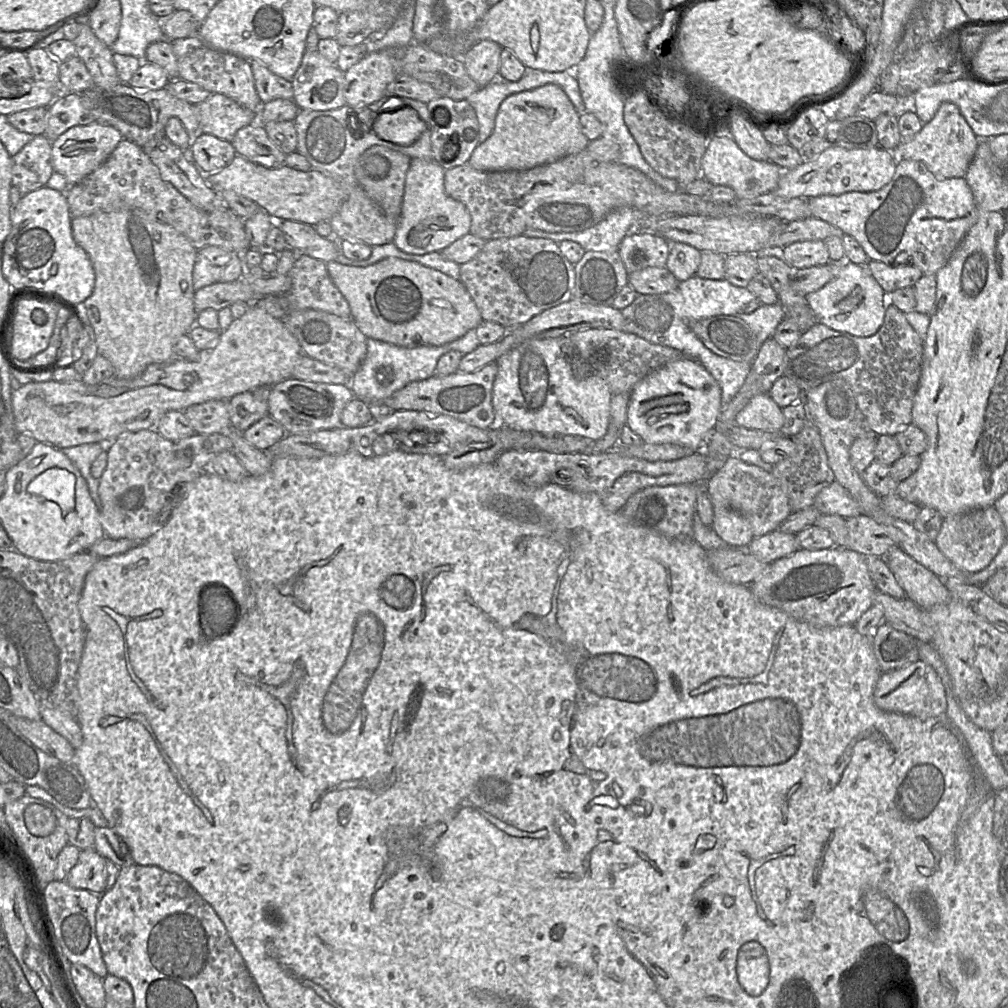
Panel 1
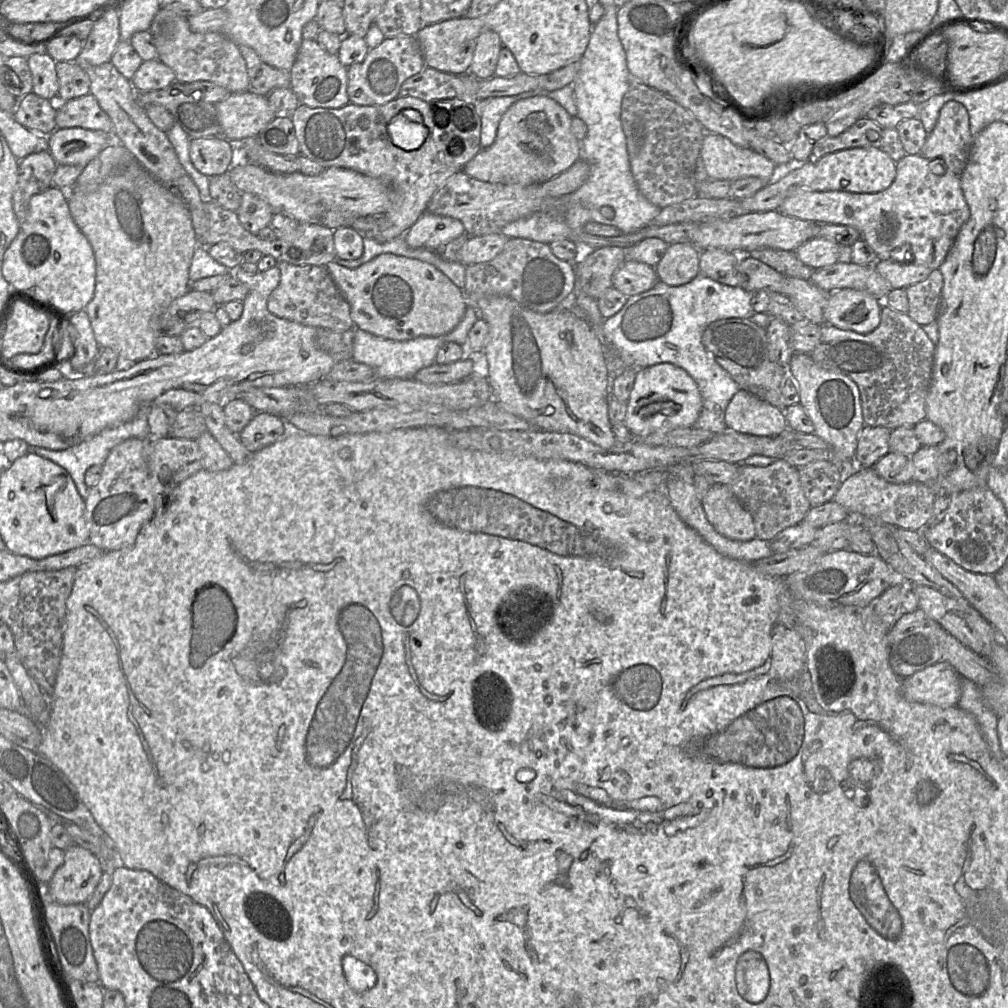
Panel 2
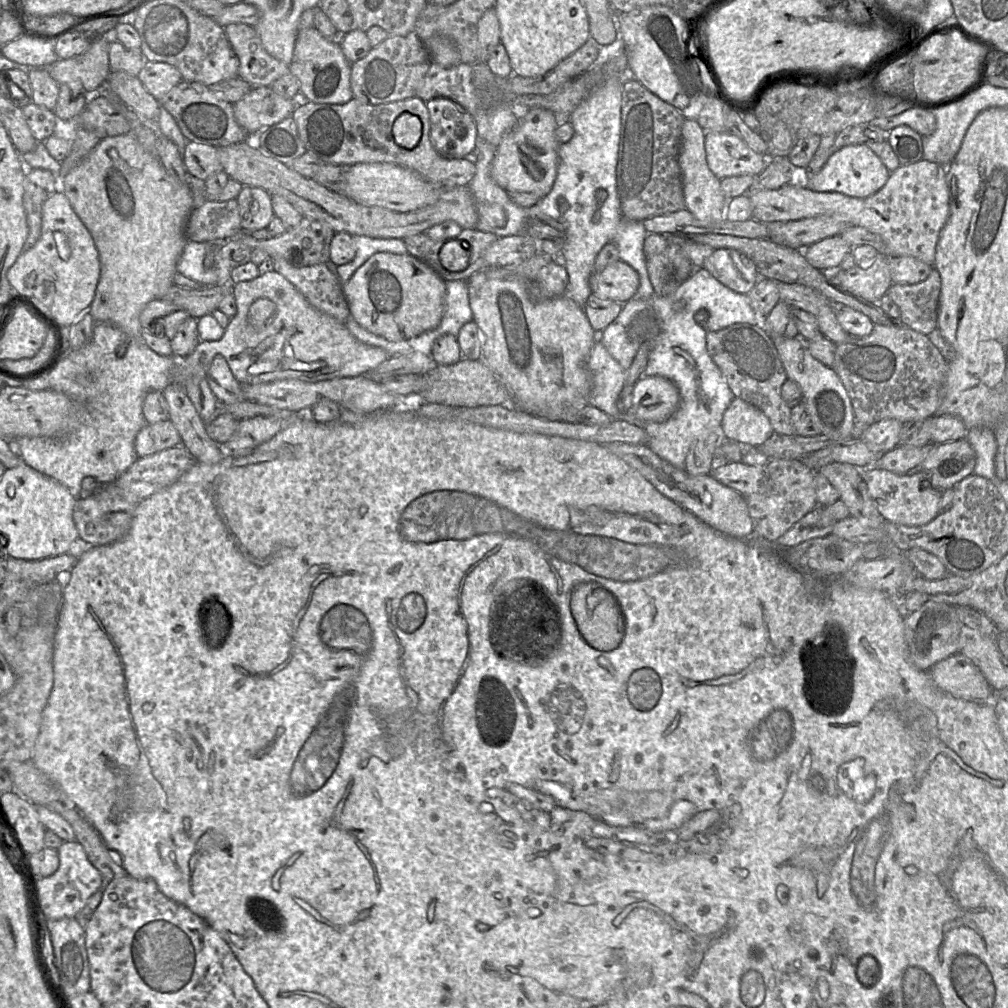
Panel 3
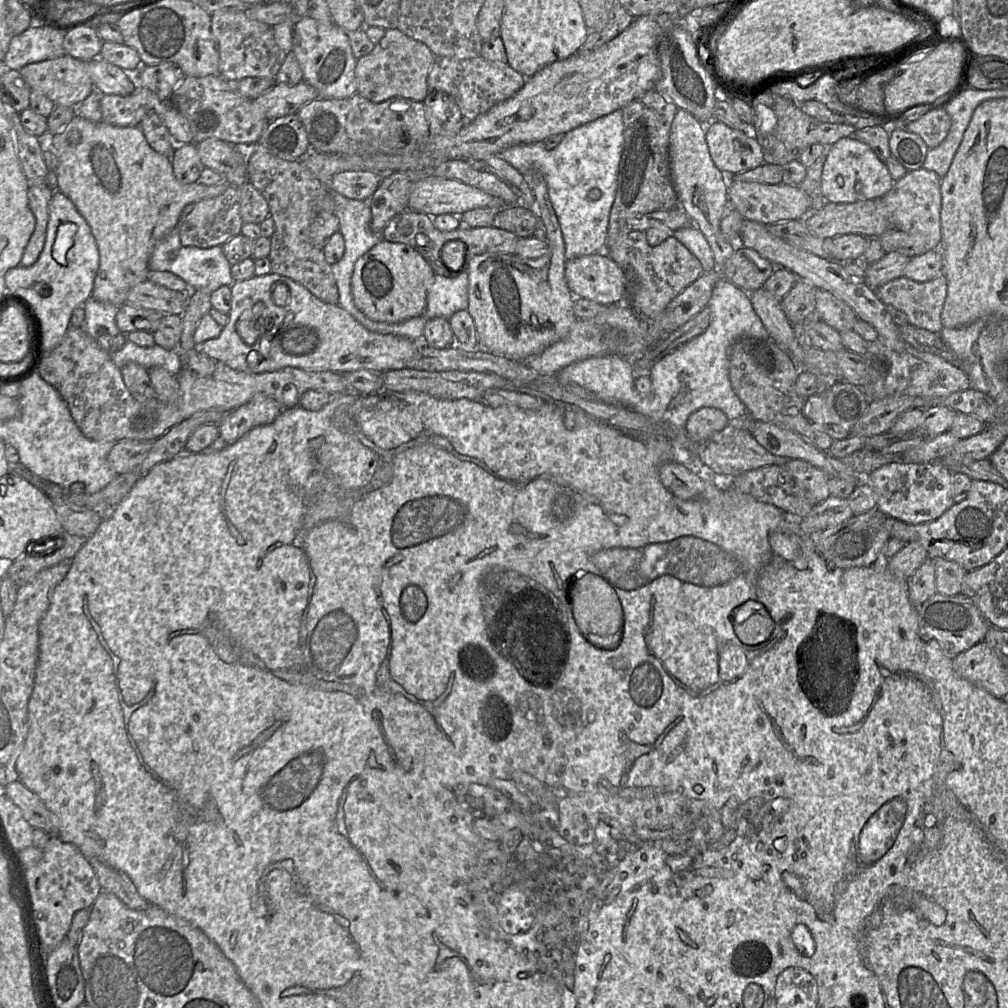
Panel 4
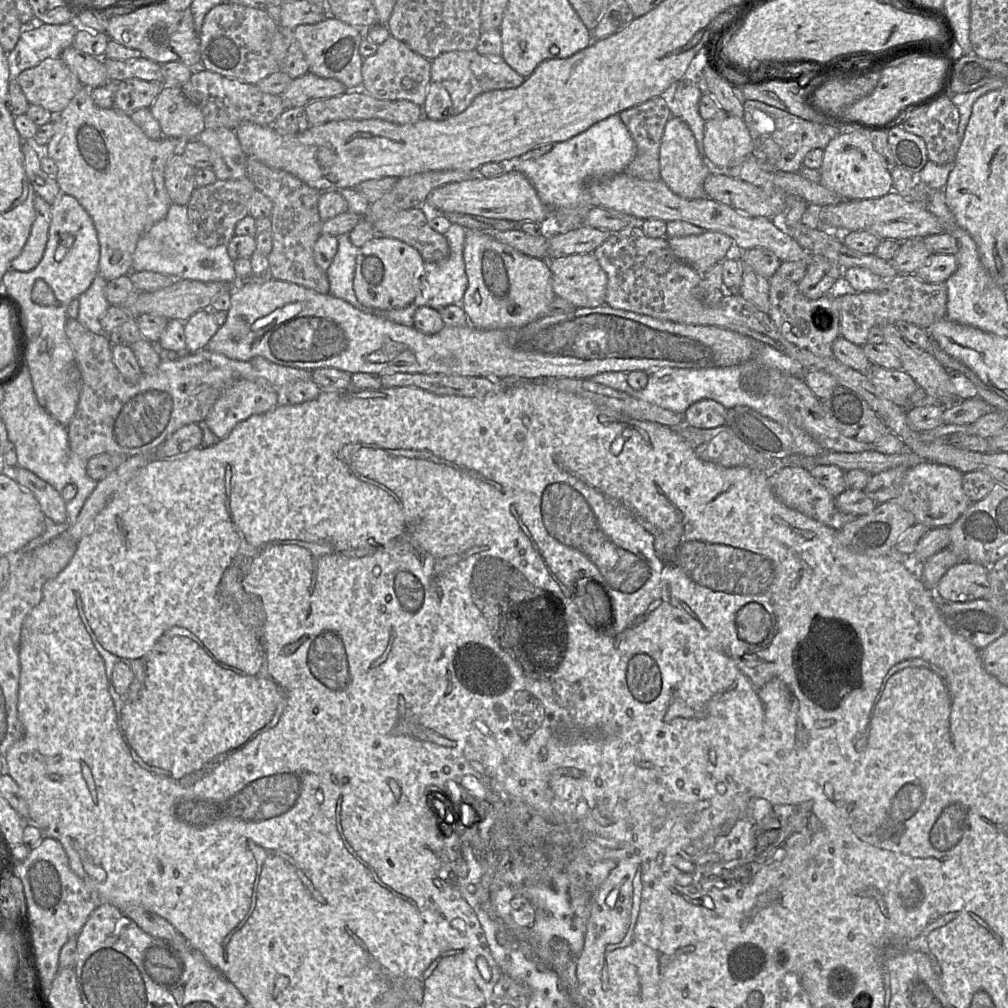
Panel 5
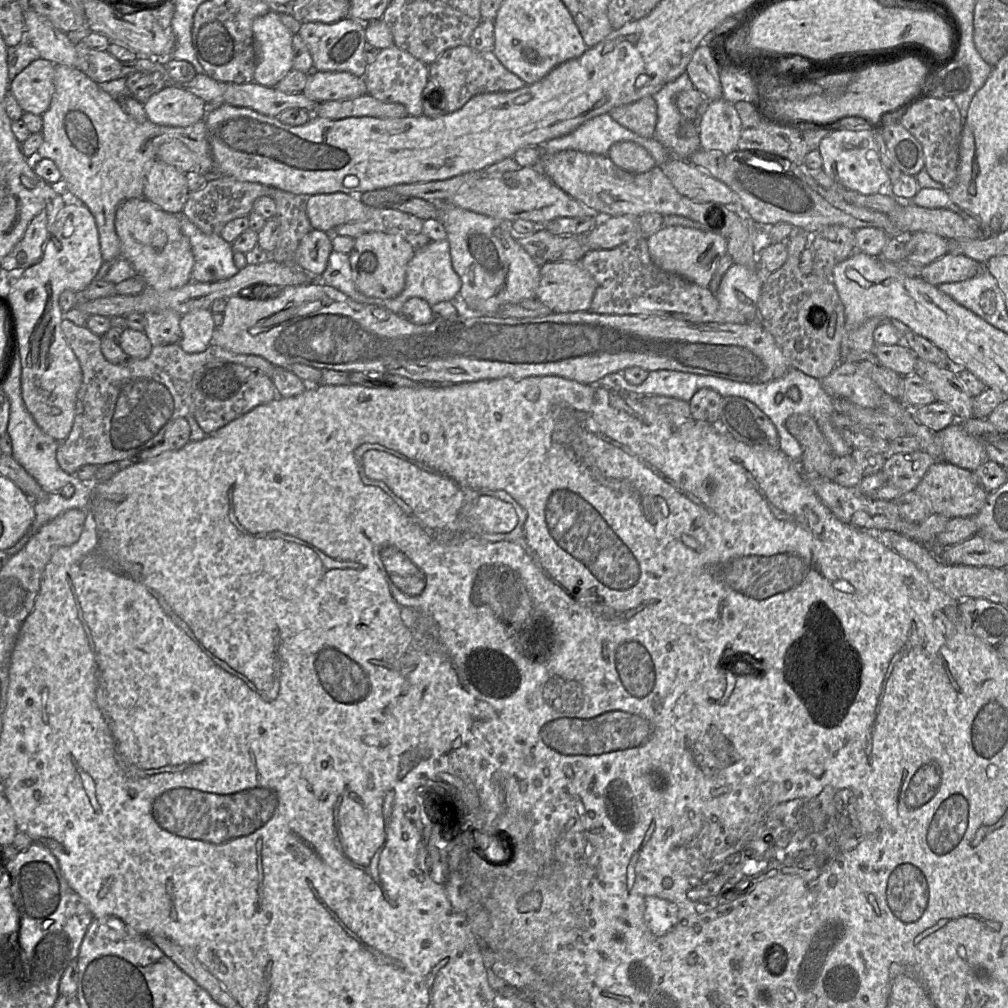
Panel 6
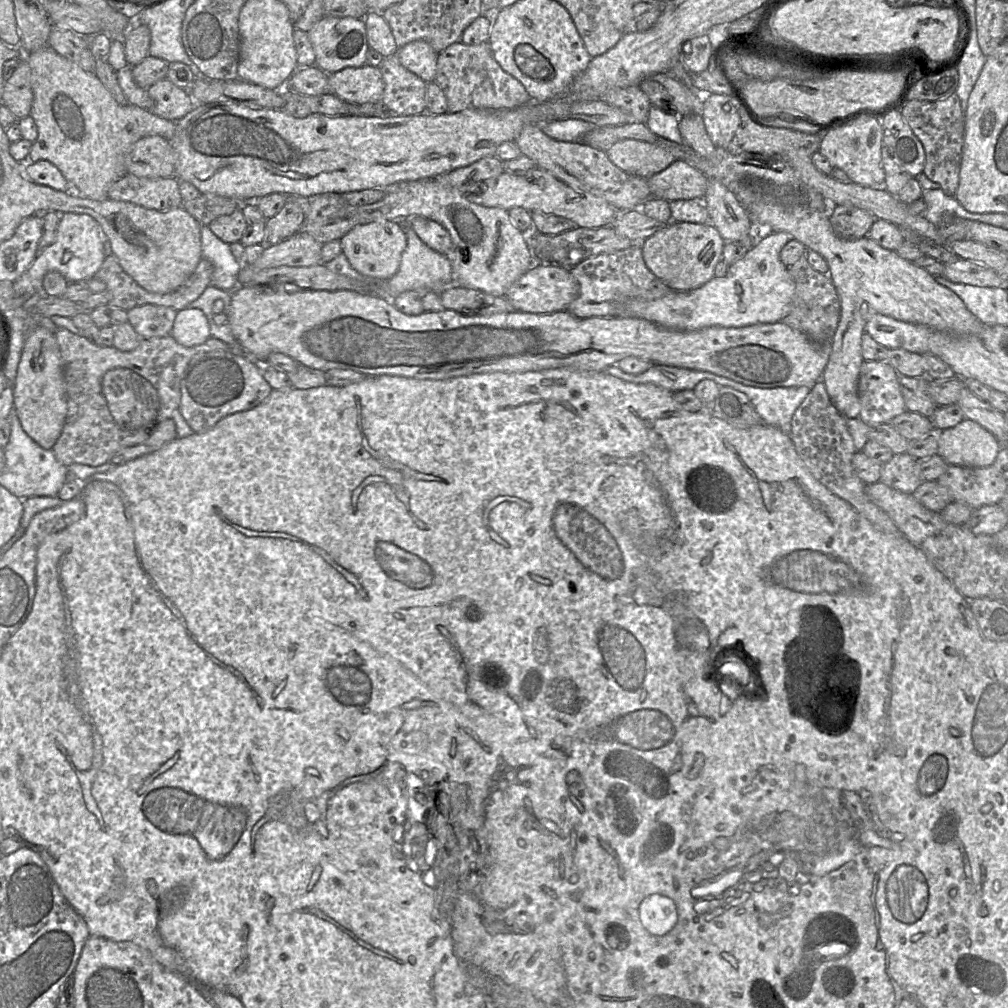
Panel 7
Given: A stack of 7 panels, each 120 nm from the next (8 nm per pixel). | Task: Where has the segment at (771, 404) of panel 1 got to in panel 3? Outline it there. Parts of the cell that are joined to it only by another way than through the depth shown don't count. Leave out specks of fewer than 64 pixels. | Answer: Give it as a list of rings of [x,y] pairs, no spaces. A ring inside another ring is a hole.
[[[734,397],[724,412],[721,427],[727,439],[752,447],[763,444],[774,434],[768,417],[738,397]]]

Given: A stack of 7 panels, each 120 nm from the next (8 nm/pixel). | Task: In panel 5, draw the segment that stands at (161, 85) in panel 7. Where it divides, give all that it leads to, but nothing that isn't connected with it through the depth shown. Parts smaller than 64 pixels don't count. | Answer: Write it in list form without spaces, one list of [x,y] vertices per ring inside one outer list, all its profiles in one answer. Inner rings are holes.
[[[164,87],[149,109],[159,122],[164,137],[180,139],[182,147],[205,129],[201,109],[184,96],[181,87]]]

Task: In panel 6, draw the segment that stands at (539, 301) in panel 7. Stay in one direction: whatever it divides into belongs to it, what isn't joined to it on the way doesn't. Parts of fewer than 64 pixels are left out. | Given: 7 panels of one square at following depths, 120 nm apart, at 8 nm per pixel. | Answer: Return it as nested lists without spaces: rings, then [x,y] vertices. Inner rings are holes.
[[[548,262],[540,266],[540,281],[535,299],[547,306],[551,313],[587,311],[591,305],[597,283],[592,275],[576,262]]]

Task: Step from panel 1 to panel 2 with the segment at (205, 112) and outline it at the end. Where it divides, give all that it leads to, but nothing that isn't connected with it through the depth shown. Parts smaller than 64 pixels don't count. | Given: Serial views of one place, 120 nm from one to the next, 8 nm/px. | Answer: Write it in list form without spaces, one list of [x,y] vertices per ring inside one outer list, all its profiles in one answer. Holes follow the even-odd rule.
[[[251,90],[230,93],[215,105],[221,136],[229,141],[258,136],[276,116],[267,96]]]

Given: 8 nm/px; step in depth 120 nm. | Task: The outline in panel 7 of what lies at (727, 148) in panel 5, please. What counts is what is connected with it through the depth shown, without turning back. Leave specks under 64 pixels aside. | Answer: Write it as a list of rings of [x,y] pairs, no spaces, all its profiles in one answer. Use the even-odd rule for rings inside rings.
[[[733,95],[702,96],[700,112],[707,134],[716,147],[726,149],[733,139],[740,124],[739,107]]]

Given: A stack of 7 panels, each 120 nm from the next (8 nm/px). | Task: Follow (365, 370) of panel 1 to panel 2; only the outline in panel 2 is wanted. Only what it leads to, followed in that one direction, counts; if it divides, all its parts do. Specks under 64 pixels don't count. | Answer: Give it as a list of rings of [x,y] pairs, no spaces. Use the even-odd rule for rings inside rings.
[[[468,305],[463,319],[451,332],[436,337],[422,336],[405,341],[382,338],[364,330],[353,328],[352,359],[372,367],[375,371],[375,378],[412,378],[420,369],[435,362],[437,352],[444,343],[455,342],[467,349],[469,330],[477,320],[479,318],[477,318],[476,309]]]

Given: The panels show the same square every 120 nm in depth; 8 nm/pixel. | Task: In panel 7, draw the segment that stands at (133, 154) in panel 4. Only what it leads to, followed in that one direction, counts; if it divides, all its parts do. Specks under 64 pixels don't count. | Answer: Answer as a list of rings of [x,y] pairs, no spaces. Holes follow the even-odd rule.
[[[51,47],[24,54],[23,60],[28,62],[31,69],[31,86],[34,95],[30,117],[34,119],[38,129],[38,136],[33,142],[29,160],[51,162],[60,170],[75,193],[92,200],[107,200],[112,184],[128,174],[126,156],[133,144],[143,137],[152,135],[159,135],[168,140],[174,136],[175,122],[162,119],[151,111],[135,105],[120,105],[96,74],[86,72]]]

